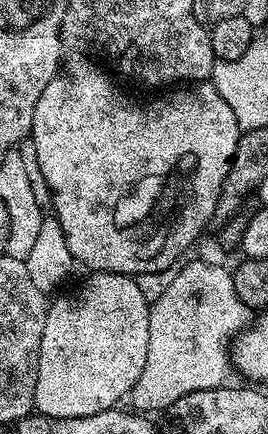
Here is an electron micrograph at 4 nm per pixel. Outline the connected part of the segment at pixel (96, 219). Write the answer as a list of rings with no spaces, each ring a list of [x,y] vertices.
[[[75,60],[66,68],[67,65],[51,79],[45,90],[41,90],[41,98],[37,98],[37,106],[29,117],[29,142],[35,148],[42,183],[51,191],[51,204],[55,207],[53,219],[65,234],[65,246],[69,246],[72,261],[76,265],[84,264],[91,272],[116,272],[132,278],[175,268],[184,259],[182,256],[194,246],[195,239],[206,230],[207,223],[210,225],[214,221],[217,202],[221,198],[223,188],[215,184],[215,95],[219,91],[215,89],[214,83],[203,82],[172,104],[163,104],[160,108],[138,108],[135,104],[126,104],[110,80],[87,61]]]

